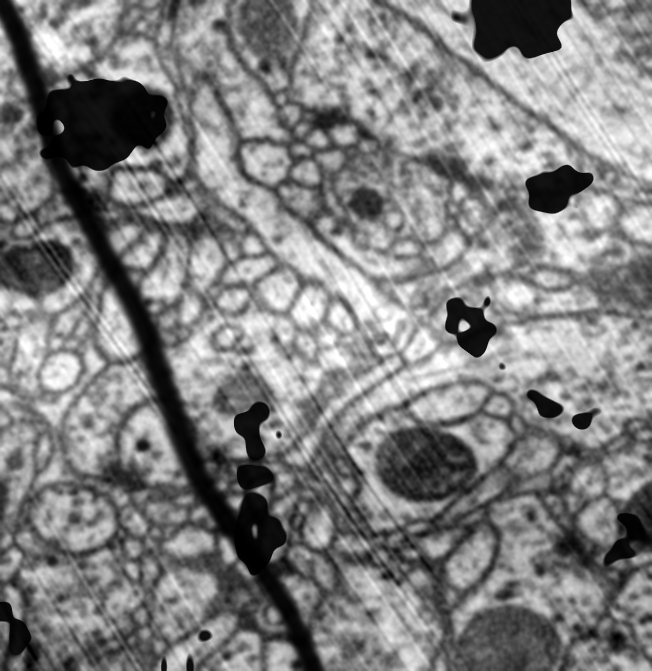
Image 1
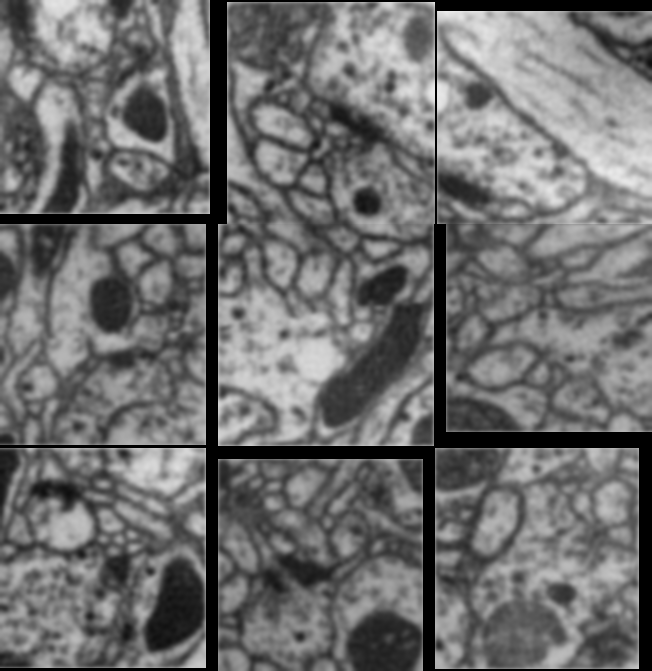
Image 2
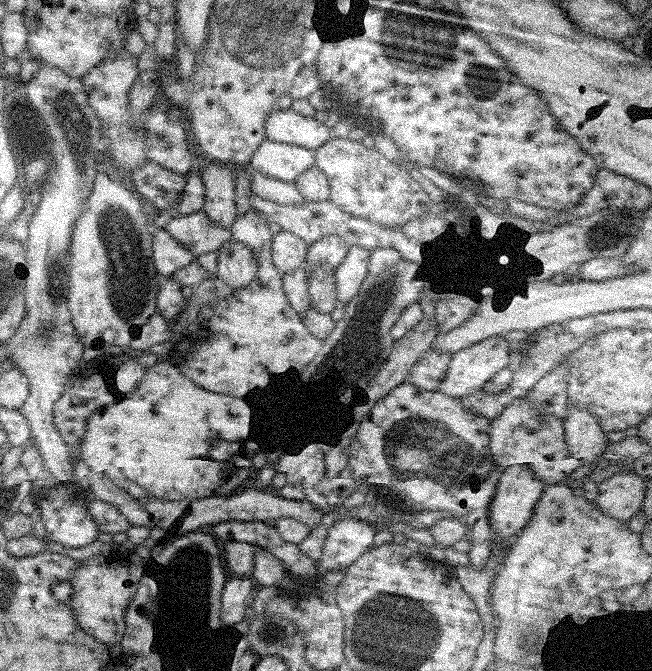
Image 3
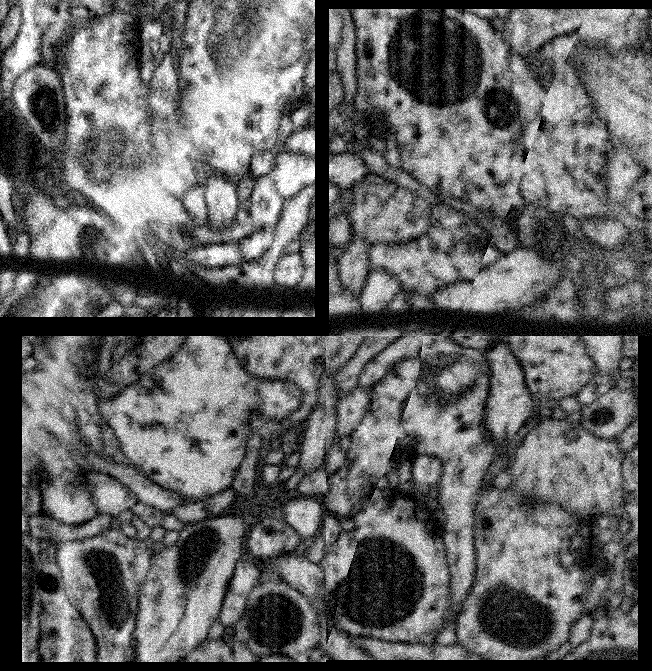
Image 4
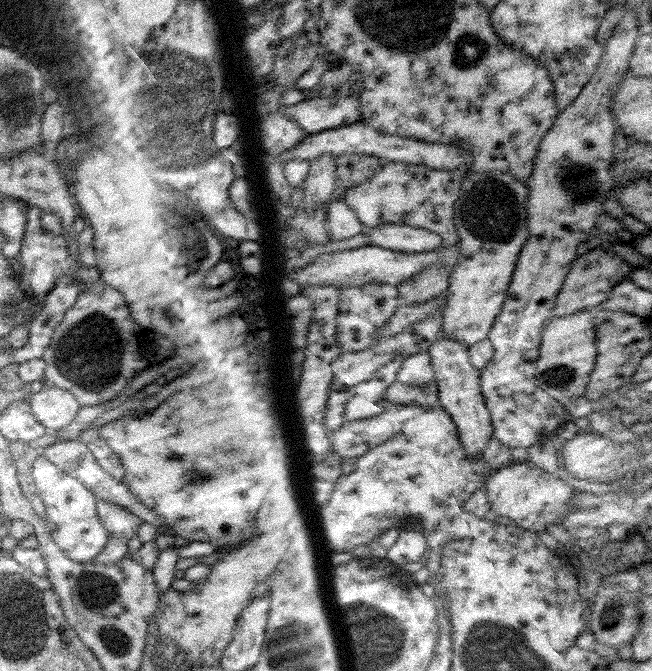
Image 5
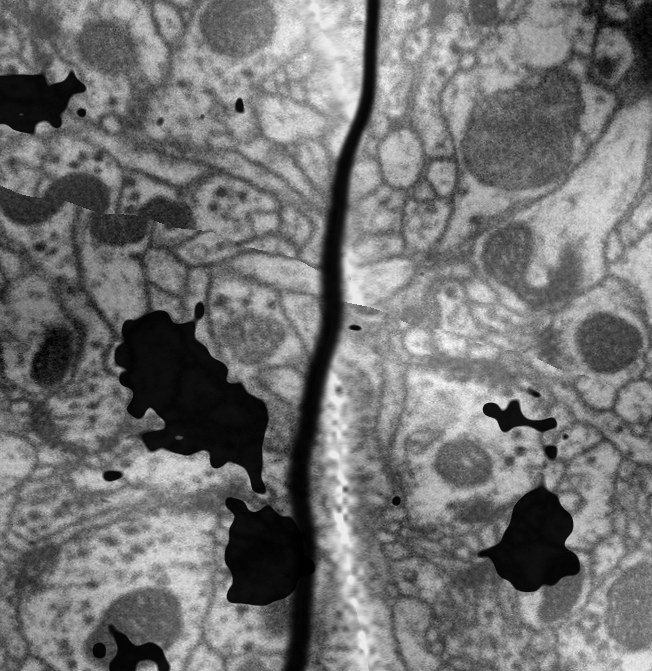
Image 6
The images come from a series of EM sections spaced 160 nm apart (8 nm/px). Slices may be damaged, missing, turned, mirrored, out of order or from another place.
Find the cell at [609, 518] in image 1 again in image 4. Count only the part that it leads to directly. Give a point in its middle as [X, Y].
[607, 417]

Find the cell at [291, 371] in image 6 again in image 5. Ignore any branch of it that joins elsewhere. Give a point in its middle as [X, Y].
[353, 367]

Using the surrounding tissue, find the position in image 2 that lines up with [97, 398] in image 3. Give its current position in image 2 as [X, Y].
[118, 393]

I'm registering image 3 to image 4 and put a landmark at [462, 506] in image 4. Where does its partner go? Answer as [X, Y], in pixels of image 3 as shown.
[477, 564]

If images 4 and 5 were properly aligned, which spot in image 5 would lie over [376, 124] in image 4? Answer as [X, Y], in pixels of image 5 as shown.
[336, 77]

